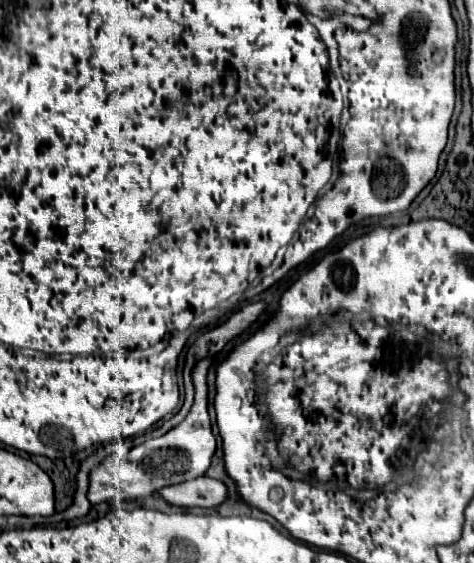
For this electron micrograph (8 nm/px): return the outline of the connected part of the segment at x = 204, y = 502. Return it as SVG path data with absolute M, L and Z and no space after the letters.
M199 476L195 480L165 486L157 490L157 494L169 504L185 506L185 508L191 508L191 506L213 508L227 500L225 484L213 478L207 478L207 476Z

